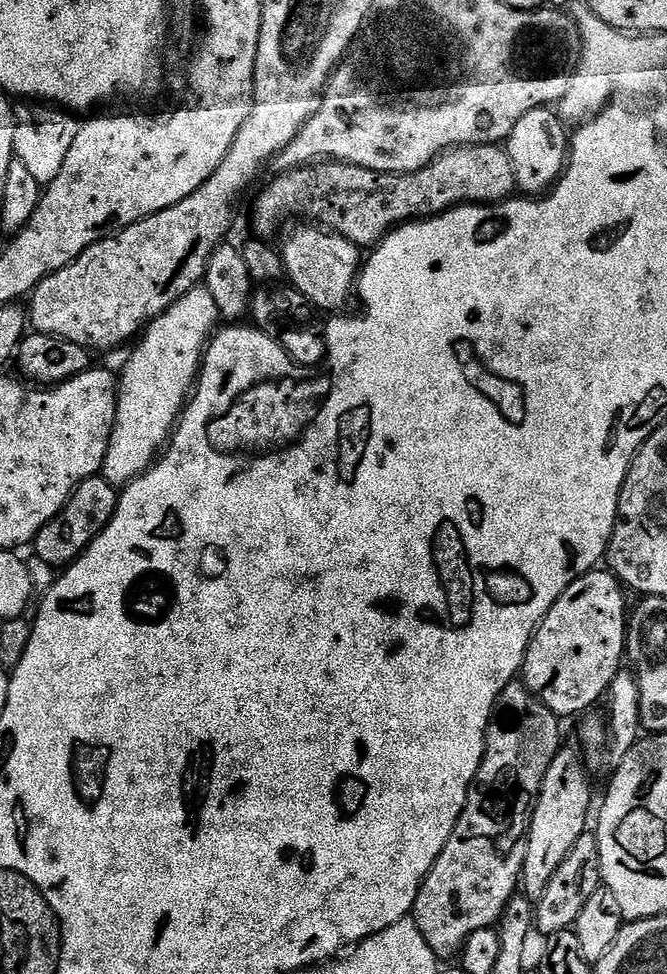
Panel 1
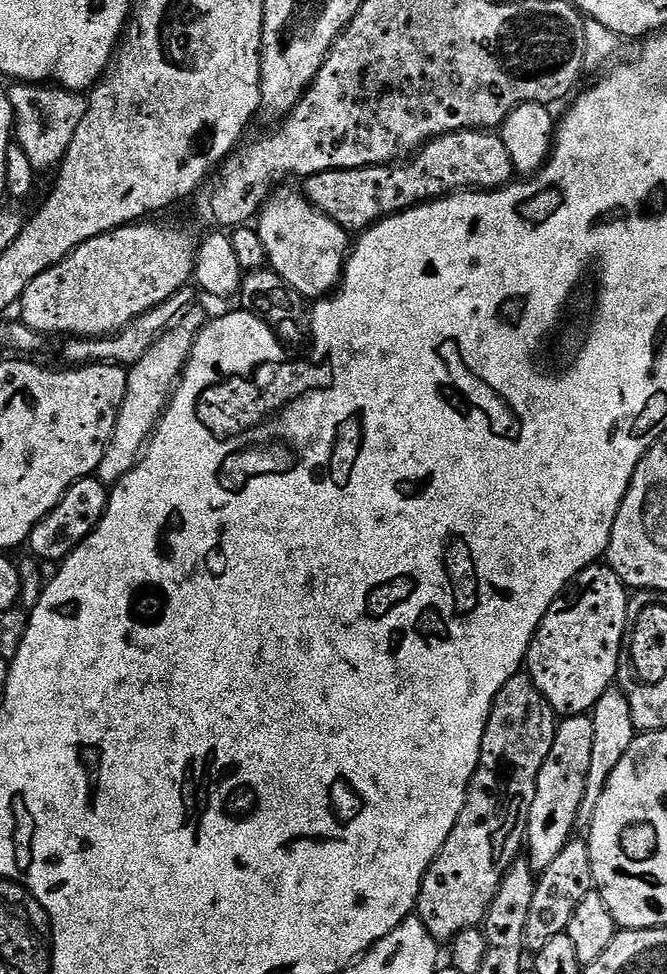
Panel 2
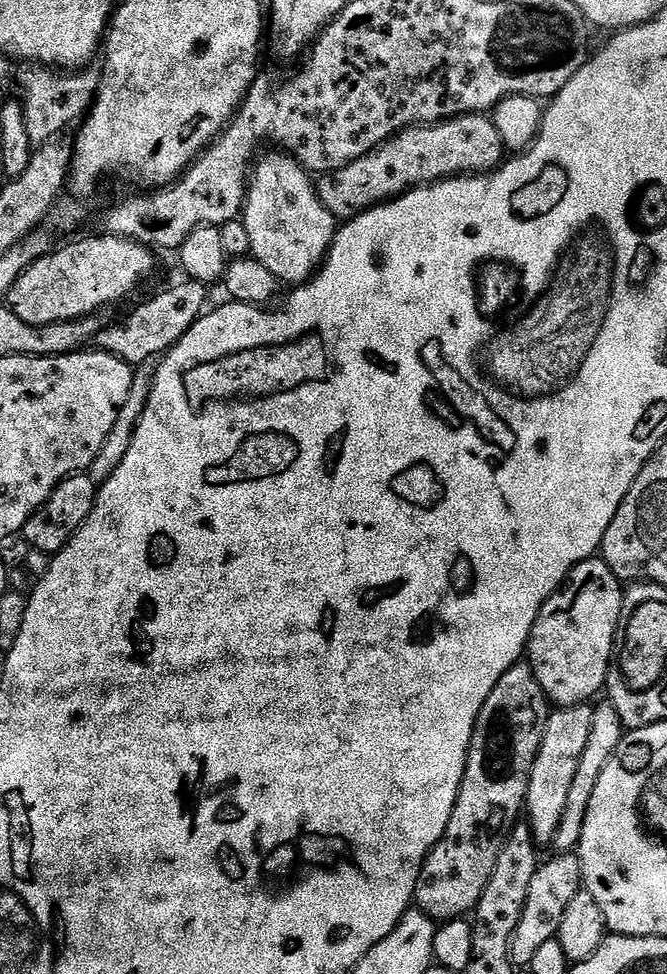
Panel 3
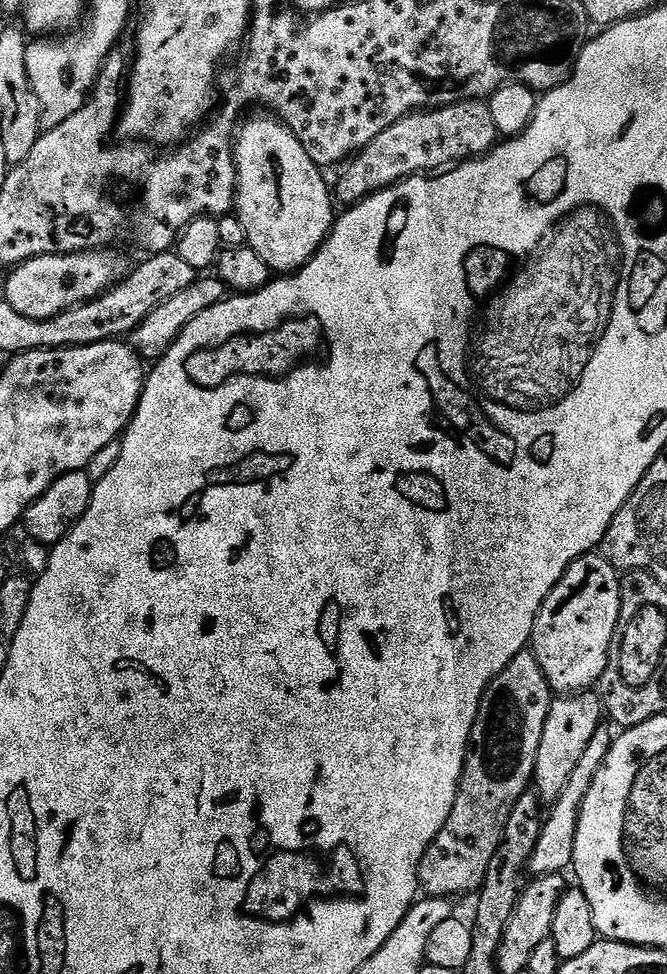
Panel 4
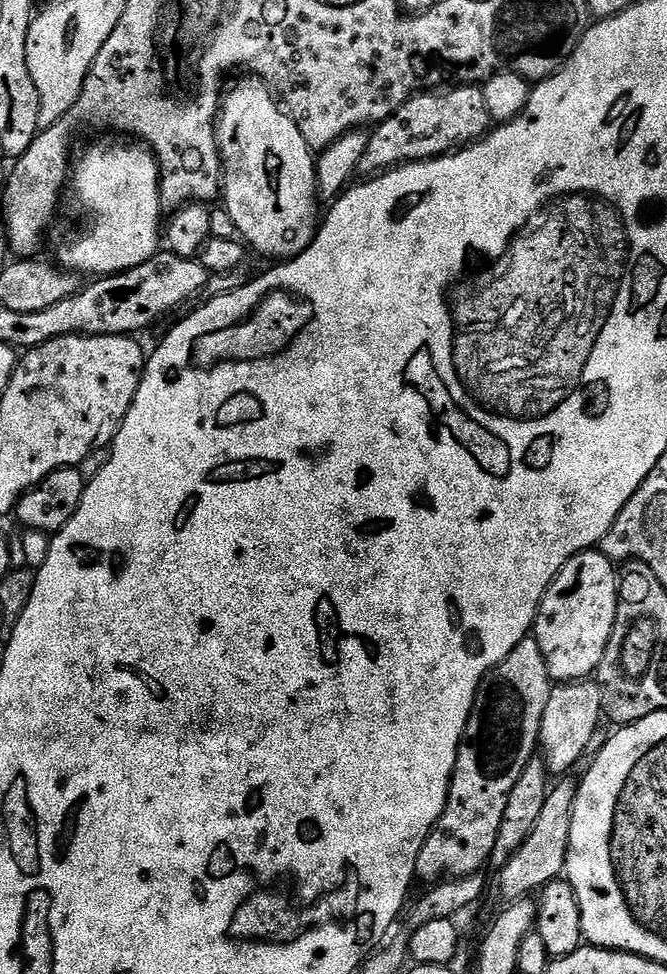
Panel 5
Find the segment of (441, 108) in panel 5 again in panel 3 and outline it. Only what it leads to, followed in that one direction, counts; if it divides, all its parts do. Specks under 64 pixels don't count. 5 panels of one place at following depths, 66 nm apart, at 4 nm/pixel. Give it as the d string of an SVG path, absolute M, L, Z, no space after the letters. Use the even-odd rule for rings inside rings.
M491 115L455 116L453 120L440 120L436 124L422 124L419 128L399 132L370 154L350 162L350 166L321 175L318 191L326 210L330 210L337 221L347 222L413 188L465 174L491 173L505 159L502 134L498 134L498 126Z

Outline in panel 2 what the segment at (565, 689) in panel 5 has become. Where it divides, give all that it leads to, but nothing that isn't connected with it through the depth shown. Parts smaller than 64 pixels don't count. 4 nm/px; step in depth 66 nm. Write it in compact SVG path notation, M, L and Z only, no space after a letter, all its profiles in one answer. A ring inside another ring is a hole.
M591 715L563 717L556 729L554 746L550 746L550 754L546 754L542 770L538 770L534 802L530 802L528 811L526 859L532 871L537 874L544 872L546 866L550 866L550 862L554 862L558 854L562 854L562 846L573 839L575 832L572 831L580 820L586 774L590 774L590 750L594 750Z

